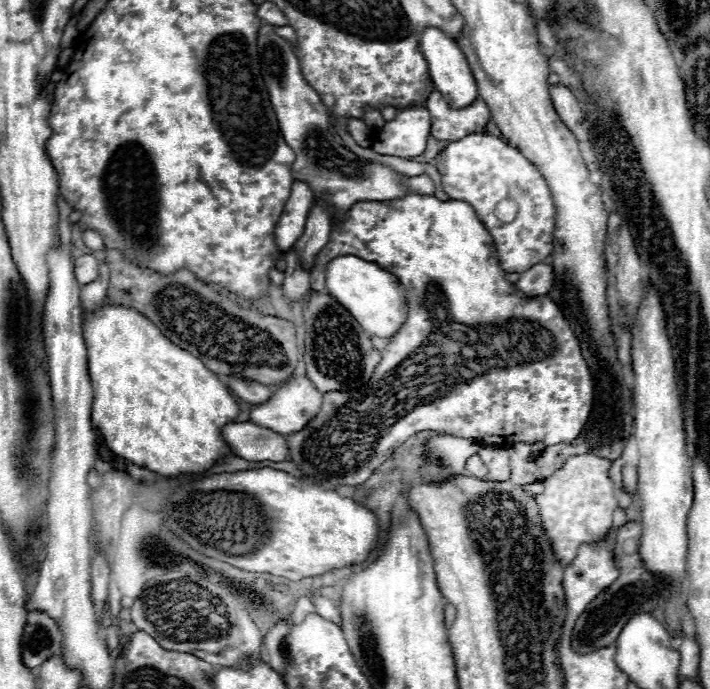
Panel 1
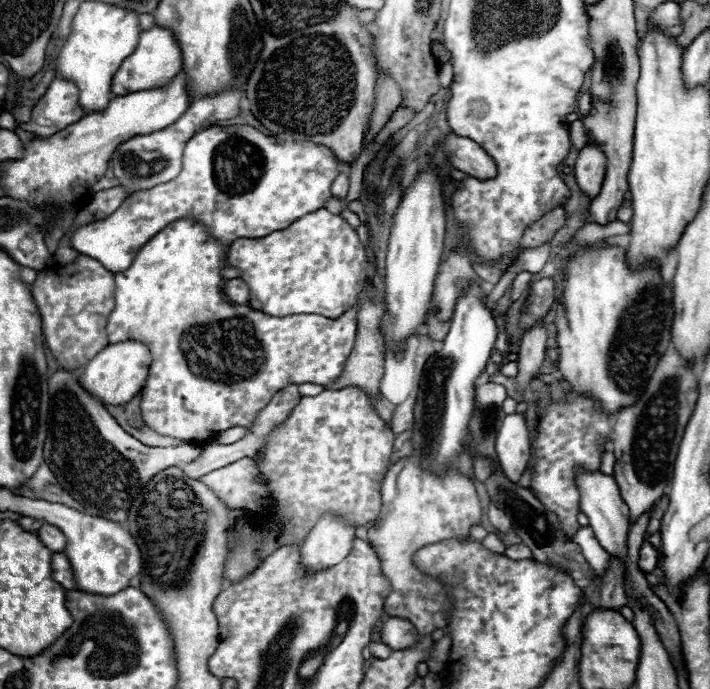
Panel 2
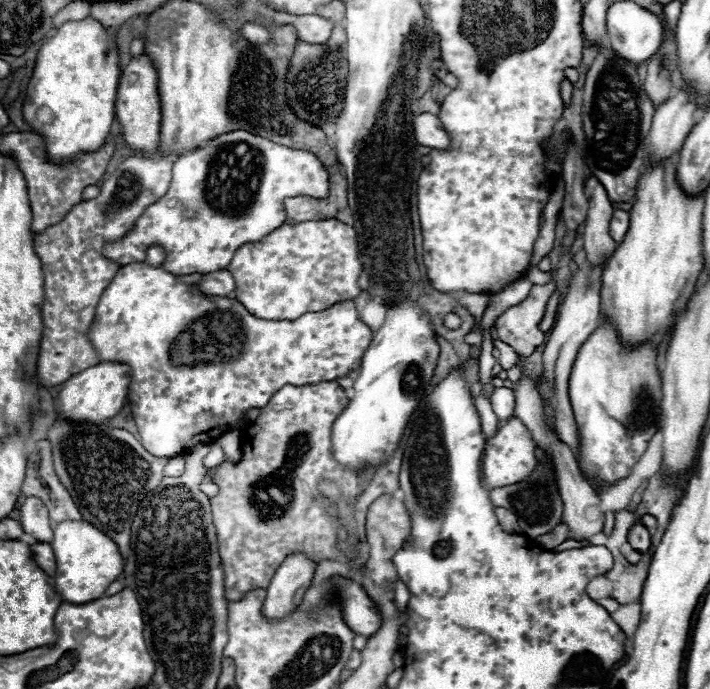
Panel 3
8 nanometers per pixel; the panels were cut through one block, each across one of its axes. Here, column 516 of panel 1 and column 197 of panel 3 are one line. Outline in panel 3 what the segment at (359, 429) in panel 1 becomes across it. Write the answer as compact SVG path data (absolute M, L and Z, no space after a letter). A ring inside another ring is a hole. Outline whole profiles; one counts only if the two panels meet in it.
M134 262L134 264L122 266L118 270L118 274L112 278L112 282L108 284L108 288L104 290L104 294L100 296L100 302L98 302L98 308L96 308L96 316L94 316L92 326L88 330L88 338L90 338L92 346L96 348L96 352L100 354L102 362L120 362L120 364L128 364L132 368L132 382L130 382L130 388L128 388L128 402L138 406L138 408L132 408L132 416L134 416L142 446L150 454L154 454L158 458L174 458L174 456L182 454L184 450L192 448L198 442L212 442L212 440L220 438L224 432L236 428L238 420L246 414L246 410L266 406L268 400L272 398L272 394L278 392L286 384L306 386L306 384L330 382L330 380L336 380L340 376L346 376L350 370L360 366L364 350L368 348L368 344L372 340L372 330L358 318L358 312L356 312L356 306L354 306L352 300L338 302L332 308L322 310L322 312L304 314L304 316L300 316L296 320L264 320L264 318L252 316L238 300L220 298L220 296L206 296L200 290L196 290L192 284L180 282L172 272L166 272L160 266L152 268L152 266L144 264L144 262ZM204 432L210 432L210 438L192 438L192 436L198 436L198 434L204 434Z

